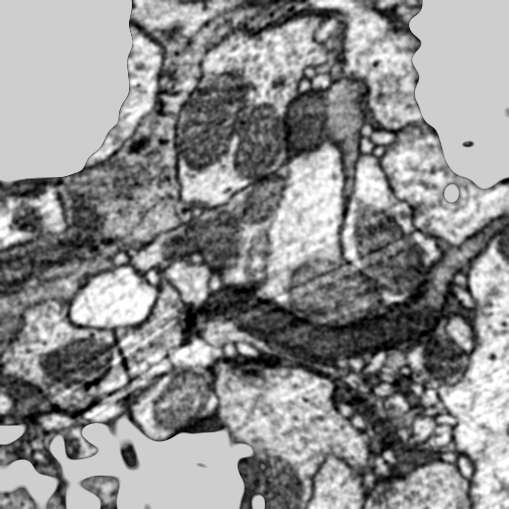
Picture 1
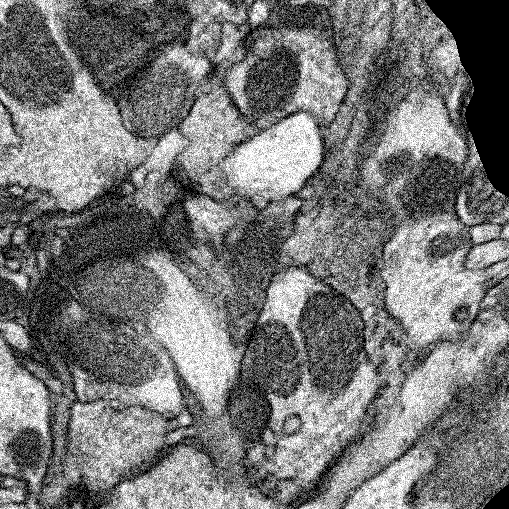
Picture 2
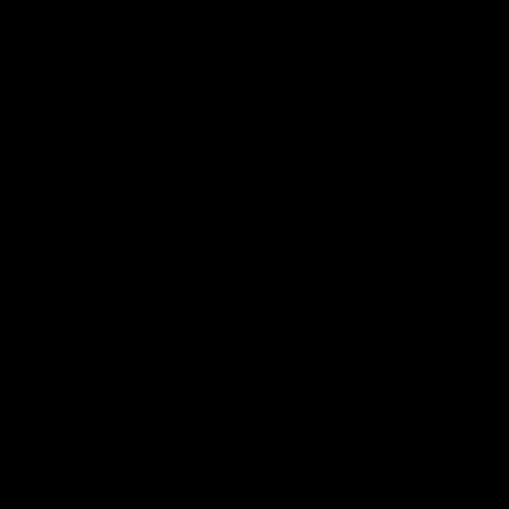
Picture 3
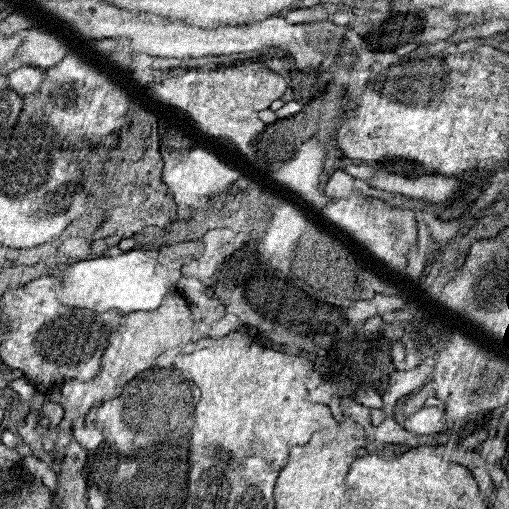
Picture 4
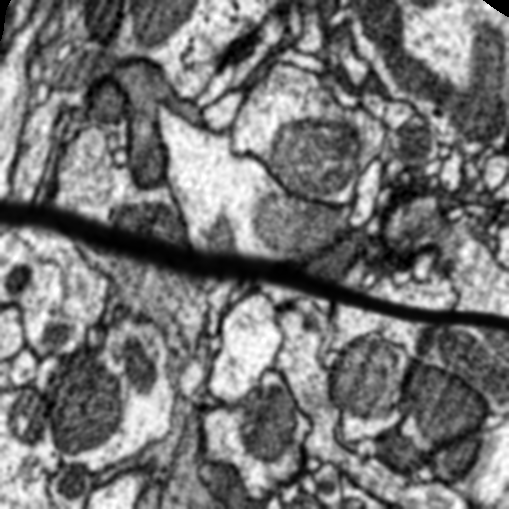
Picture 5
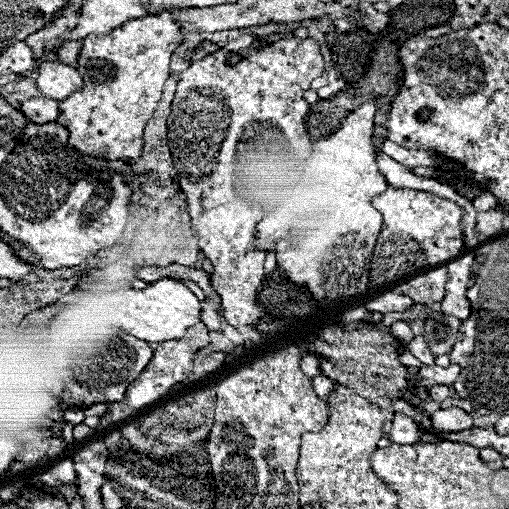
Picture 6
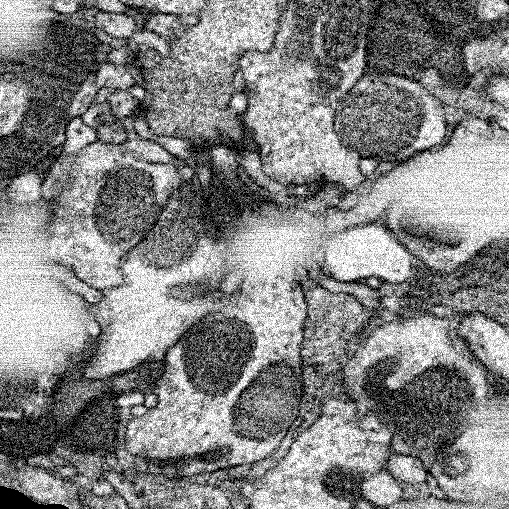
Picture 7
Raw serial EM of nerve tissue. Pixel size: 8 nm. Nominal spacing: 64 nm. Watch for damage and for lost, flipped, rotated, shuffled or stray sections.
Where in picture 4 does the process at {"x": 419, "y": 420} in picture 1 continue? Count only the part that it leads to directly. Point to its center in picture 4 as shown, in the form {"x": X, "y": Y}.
{"x": 415, "y": 402}

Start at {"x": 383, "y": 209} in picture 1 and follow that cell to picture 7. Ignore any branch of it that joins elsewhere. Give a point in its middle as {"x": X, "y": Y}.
{"x": 108, "y": 196}

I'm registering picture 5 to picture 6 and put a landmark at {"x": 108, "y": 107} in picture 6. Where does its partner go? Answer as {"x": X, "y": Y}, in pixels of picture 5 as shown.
{"x": 54, "y": 287}

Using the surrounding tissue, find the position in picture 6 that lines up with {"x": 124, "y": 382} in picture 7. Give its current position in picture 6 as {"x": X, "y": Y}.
{"x": 342, "y": 104}

